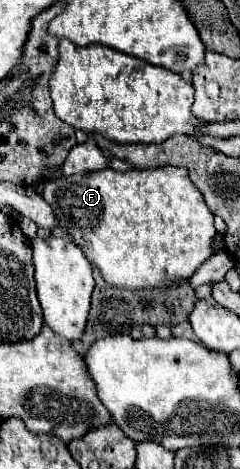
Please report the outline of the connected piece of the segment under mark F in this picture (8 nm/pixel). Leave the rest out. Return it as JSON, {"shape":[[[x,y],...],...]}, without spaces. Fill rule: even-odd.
{"shape":[[[162,166],[154,170],[100,170],[90,174],[60,176],[44,184],[42,196],[54,208],[60,226],[74,236],[74,244],[82,248],[86,258],[100,268],[104,280],[112,286],[138,290],[138,288],[166,288],[180,284],[194,274],[194,270],[212,256],[214,216],[202,194],[188,178],[186,168]]]}

